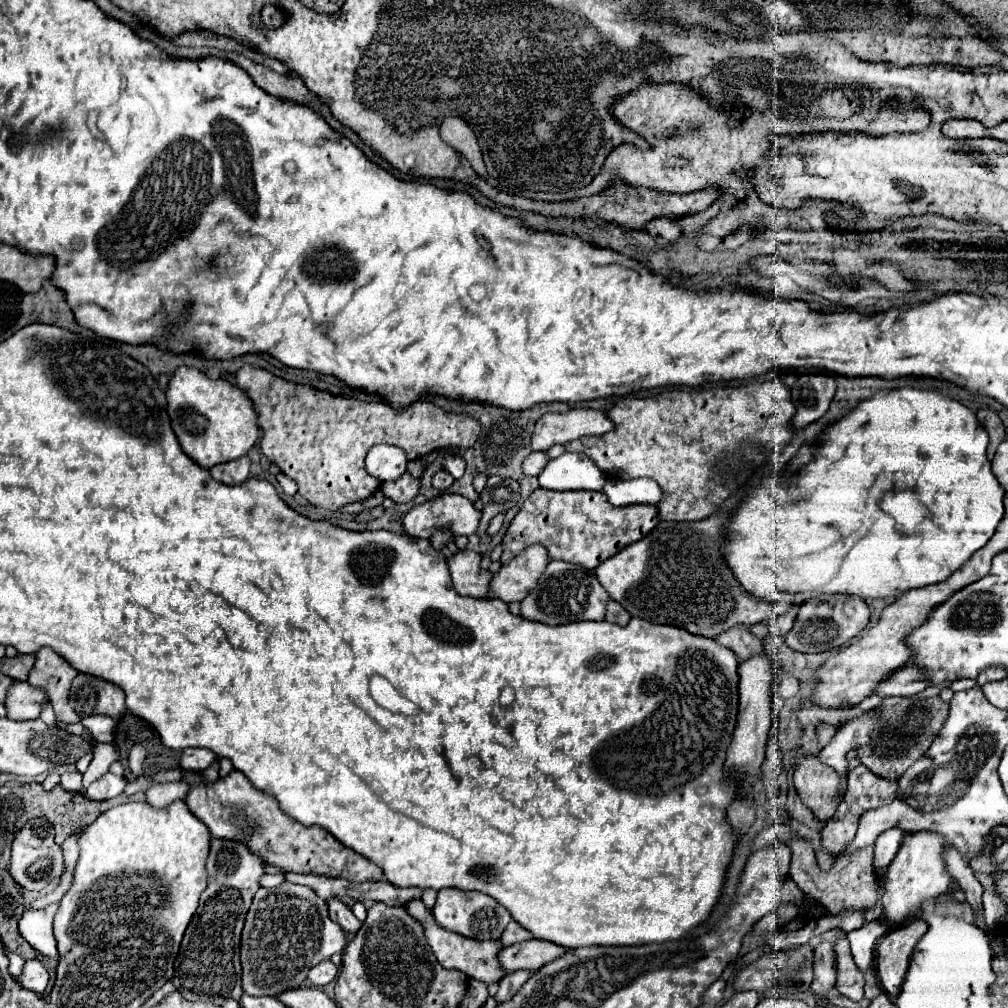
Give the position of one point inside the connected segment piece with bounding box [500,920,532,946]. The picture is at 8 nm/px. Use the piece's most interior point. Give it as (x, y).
(513, 934)

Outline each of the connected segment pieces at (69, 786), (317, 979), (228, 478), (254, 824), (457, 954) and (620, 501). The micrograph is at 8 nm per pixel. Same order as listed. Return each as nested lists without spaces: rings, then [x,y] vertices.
[[[66,772],[66,774],[62,774],[60,784],[66,790],[70,790],[70,792],[80,792],[80,788],[82,788],[82,774],[80,772]]]
[[[326,960],[326,962],[320,962],[312,970],[309,970],[308,980],[314,986],[326,986],[336,978],[336,974],[338,974],[338,968],[330,960]]]
[[[240,456],[232,462],[224,462],[224,464],[218,464],[210,470],[212,478],[222,482],[222,484],[242,484],[244,480],[248,480],[250,476],[250,458],[248,456]]]
[[[232,770],[228,776],[218,778],[216,782],[206,782],[202,772],[184,772],[182,780],[190,784],[190,790],[186,794],[190,812],[208,826],[214,838],[234,838],[246,842],[254,852],[264,856],[268,864],[274,864],[284,872],[312,872],[322,876],[346,878],[352,882],[382,878],[382,870],[376,864],[342,846],[322,826],[304,826],[284,814],[272,796],[256,790],[252,782],[238,770]]]
[[[420,898],[406,902],[402,908],[404,908],[414,920],[418,920],[418,922],[424,926],[424,934],[426,934],[426,938],[428,938],[428,944],[432,946],[434,956],[438,958],[438,962],[440,962],[444,968],[460,970],[460,972],[464,972],[466,976],[476,978],[476,980],[482,980],[482,982],[486,982],[486,984],[498,982],[498,980],[504,976],[504,972],[500,972],[500,964],[496,964],[496,952],[500,950],[500,942],[488,944],[488,940],[472,940],[472,938],[466,938],[466,936],[462,936],[462,934],[456,934],[456,932],[450,932],[450,930],[442,928],[442,926],[434,920],[432,910],[426,908]]]
[[[608,480],[602,488],[608,496],[608,502],[614,506],[632,506],[632,504],[652,504],[656,506],[662,500],[662,490],[654,480]]]

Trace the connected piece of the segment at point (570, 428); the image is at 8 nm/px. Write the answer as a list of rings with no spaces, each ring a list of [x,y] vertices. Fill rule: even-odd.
[[[574,408],[566,414],[544,414],[536,422],[532,434],[532,448],[548,450],[554,444],[566,444],[588,434],[606,434],[610,430],[614,430],[614,424],[602,410]]]

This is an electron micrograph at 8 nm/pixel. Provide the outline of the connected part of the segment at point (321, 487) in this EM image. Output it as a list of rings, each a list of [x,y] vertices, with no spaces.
[[[246,364],[244,368],[238,370],[238,374],[236,374],[236,384],[238,384],[240,390],[244,390],[244,392],[248,394],[248,398],[250,398],[252,404],[254,404],[254,412],[258,414],[258,426],[260,426],[260,430],[262,430],[262,440],[260,440],[260,450],[262,450],[262,454],[264,454],[270,462],[276,462],[278,468],[280,468],[280,472],[284,472],[286,476],[290,476],[290,478],[296,482],[296,486],[298,486],[298,494],[300,494],[300,496],[304,496],[310,504],[320,506],[320,508],[326,508],[326,510],[338,510],[338,508],[344,506],[344,504],[362,502],[362,500],[370,498],[376,490],[380,490],[382,482],[376,480],[374,476],[370,476],[368,470],[366,470],[366,464],[364,464],[364,458],[366,458],[368,450],[370,450],[374,444],[394,444],[394,446],[404,448],[404,450],[408,452],[408,458],[422,458],[422,456],[426,456],[428,452],[442,450],[442,448],[448,448],[448,446],[470,448],[470,446],[474,446],[474,442],[476,442],[476,438],[478,438],[478,434],[480,434],[480,422],[478,422],[474,416],[470,416],[470,414],[454,414],[454,412],[446,412],[446,410],[438,408],[436,404],[432,404],[432,402],[428,402],[428,400],[416,400],[416,402],[412,402],[410,406],[400,408],[400,410],[392,408],[388,402],[366,402],[366,400],[360,400],[360,398],[348,398],[348,396],[332,396],[330,402],[326,402],[326,404],[304,406],[304,404],[302,404],[304,400],[298,396],[298,394],[302,394],[302,392],[292,394],[292,382],[286,382],[286,380],[282,380],[282,378],[278,378],[278,376],[274,376],[274,374],[266,372],[266,370],[262,370],[262,368],[254,368],[254,366],[248,366],[248,364]]]

